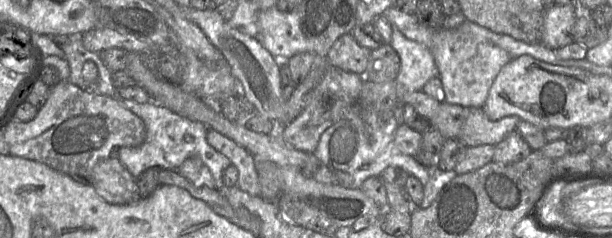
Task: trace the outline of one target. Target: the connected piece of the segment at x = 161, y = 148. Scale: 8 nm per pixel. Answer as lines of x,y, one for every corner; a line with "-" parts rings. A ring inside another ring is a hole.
122,99
119,101
125,108
141,118
146,128
146,137
140,146
121,147
116,151
116,157
123,166
128,166
134,175
139,176
150,168
176,170
186,159
197,156
210,170
216,189
224,187
223,172
230,166
231,161
208,144
206,140
208,128
204,124
179,116
155,103
137,103
133,100

